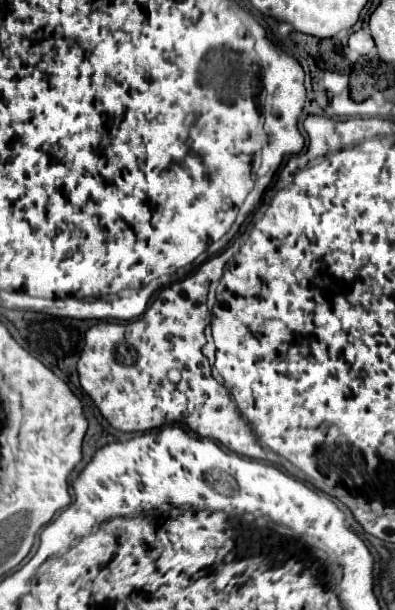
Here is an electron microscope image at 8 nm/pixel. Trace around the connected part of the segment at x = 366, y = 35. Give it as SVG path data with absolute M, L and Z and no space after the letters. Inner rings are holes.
M368 23L360 30L354 32L346 45L344 52L352 64L364 55L376 55L374 53L375 43L371 37Z

